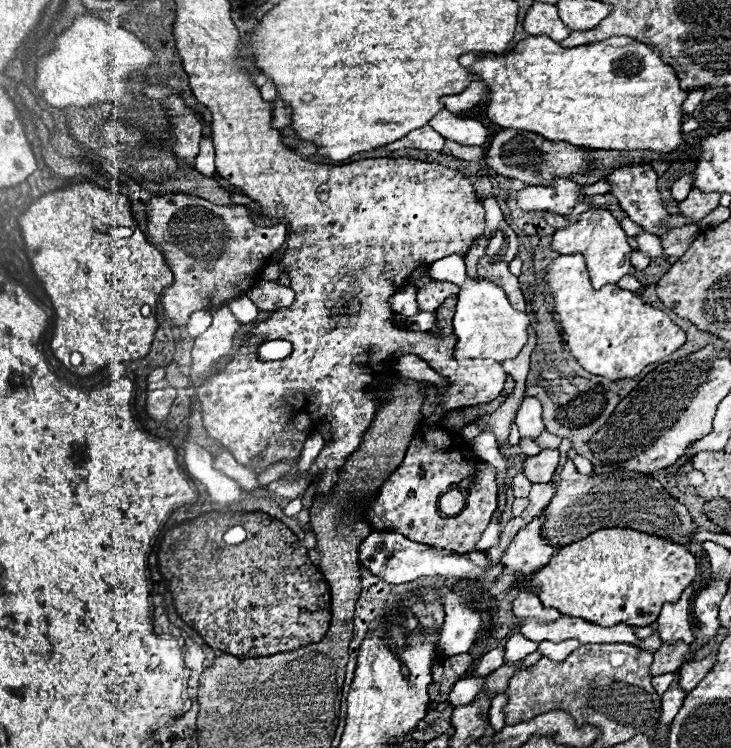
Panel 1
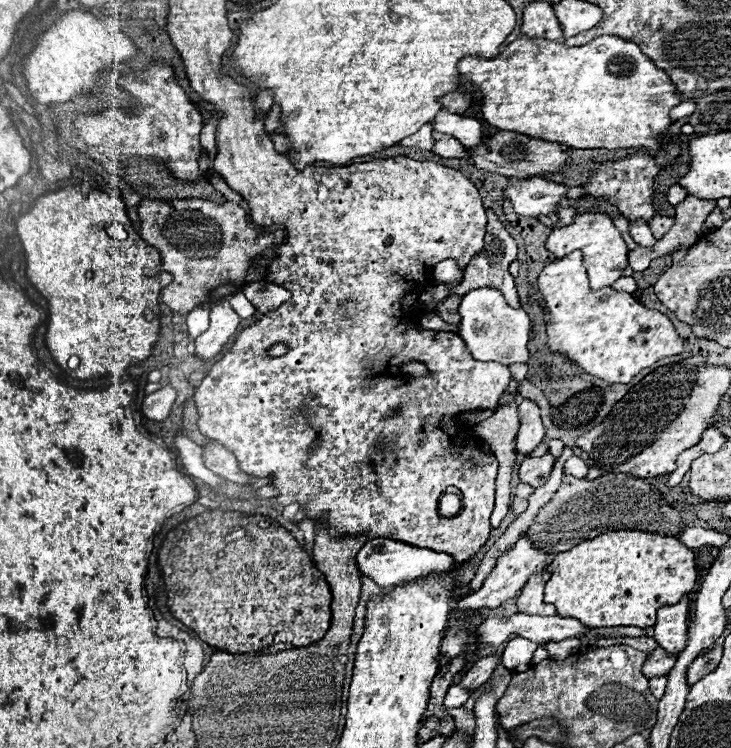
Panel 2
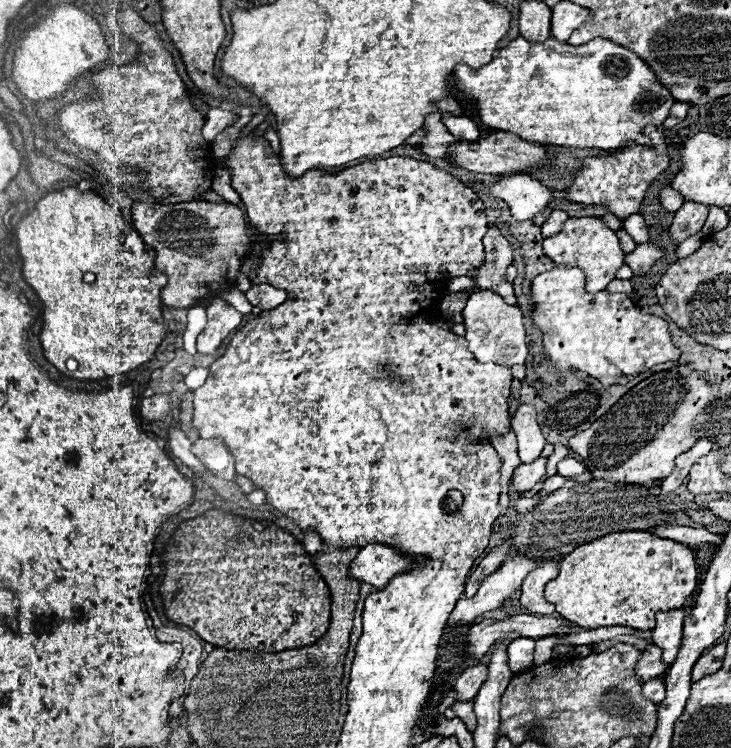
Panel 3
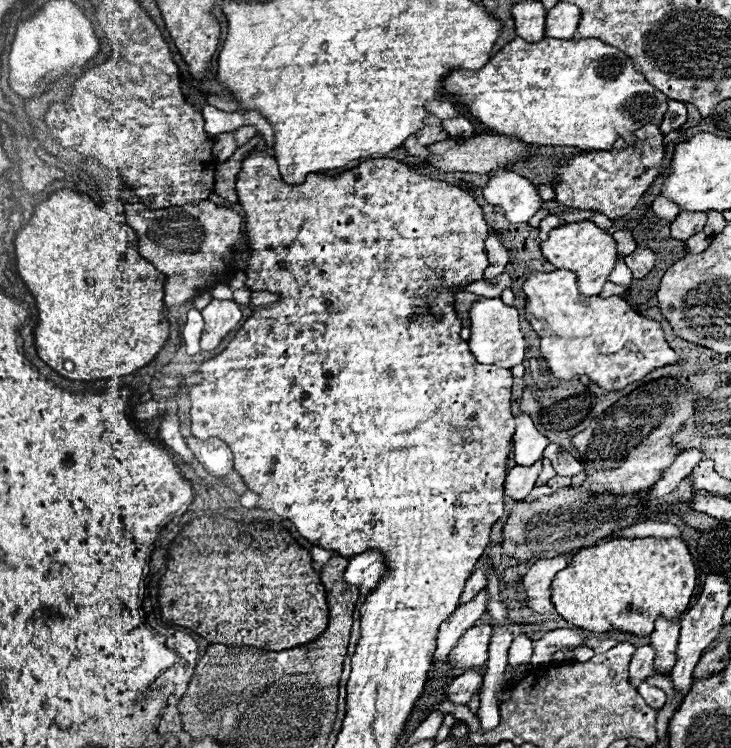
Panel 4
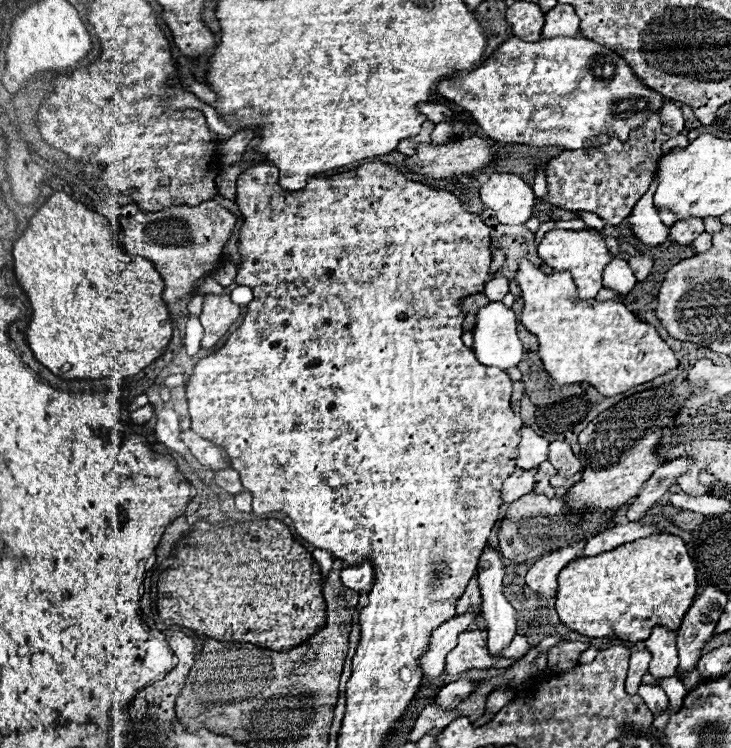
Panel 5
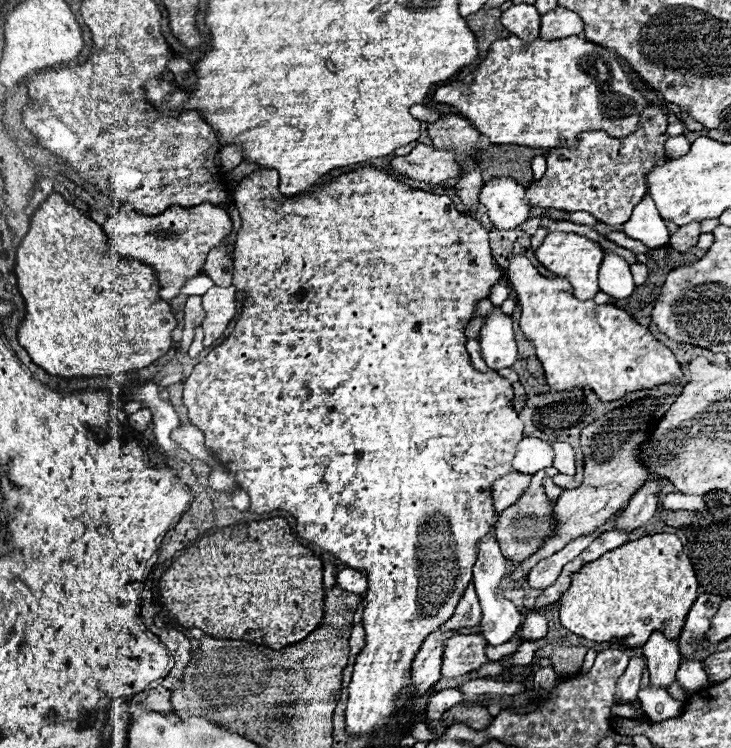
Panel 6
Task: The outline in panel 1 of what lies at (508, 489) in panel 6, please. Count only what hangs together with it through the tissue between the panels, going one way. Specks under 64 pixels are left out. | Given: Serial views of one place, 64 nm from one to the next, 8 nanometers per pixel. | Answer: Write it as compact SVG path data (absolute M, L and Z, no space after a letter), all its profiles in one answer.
M542 450L538 456L532 456L524 462L522 474L532 484L548 484L556 464L558 464L558 450Z

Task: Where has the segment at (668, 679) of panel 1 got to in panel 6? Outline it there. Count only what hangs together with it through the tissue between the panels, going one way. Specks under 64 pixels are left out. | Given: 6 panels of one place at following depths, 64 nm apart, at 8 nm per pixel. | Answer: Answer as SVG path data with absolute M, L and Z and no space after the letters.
M648 686L638 692L638 700L650 722L662 722L668 718L676 718L684 712L684 702L674 700L666 688Z

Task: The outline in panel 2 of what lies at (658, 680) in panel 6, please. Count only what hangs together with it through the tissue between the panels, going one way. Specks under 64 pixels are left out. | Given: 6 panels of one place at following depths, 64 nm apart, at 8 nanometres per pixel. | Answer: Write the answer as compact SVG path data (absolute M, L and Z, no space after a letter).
M688 596L676 606L664 606L658 610L658 620L654 624L654 640L662 646L668 656L678 654L686 644L686 626L688 620Z

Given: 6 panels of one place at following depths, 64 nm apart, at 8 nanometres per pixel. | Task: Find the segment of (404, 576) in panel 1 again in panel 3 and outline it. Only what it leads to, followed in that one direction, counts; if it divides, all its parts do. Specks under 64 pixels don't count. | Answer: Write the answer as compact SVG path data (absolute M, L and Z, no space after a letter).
M368 544L350 564L350 578L366 582L374 588L386 586L398 572L410 566L410 558L404 558L396 550L384 544Z

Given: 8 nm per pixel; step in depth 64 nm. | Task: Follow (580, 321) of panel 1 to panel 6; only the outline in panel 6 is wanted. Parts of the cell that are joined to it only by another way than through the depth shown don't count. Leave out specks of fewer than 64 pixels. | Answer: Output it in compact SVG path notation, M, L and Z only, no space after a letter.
M514 256L508 262L504 284L514 290L514 300L522 308L520 330L534 344L546 384L554 392L588 386L602 402L614 402L630 392L684 378L674 352L658 342L648 328L612 304L598 306L594 300L574 298L572 286L564 278L540 276L526 256Z

